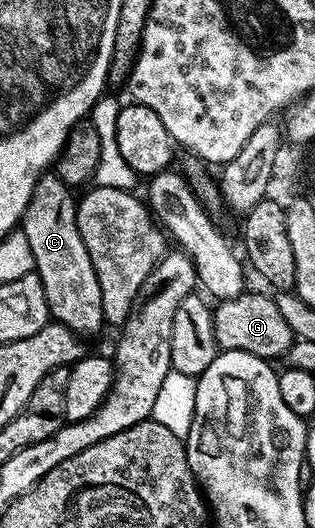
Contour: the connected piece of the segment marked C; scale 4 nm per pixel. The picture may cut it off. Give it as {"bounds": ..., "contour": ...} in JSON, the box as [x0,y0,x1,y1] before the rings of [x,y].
{"bounds":[20,170,106,338],"contour":[[[48,170],[32,190],[32,198],[22,215],[20,230],[24,238],[28,238],[28,246],[32,246],[34,271],[42,279],[44,298],[51,317],[79,336],[89,338],[93,332],[104,328],[106,315],[102,309],[100,282],[96,278],[88,246],[84,246],[84,238],[80,238],[77,213],[75,193],[59,176]]]}

